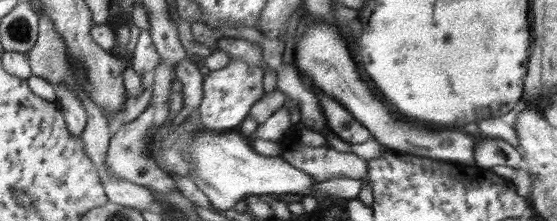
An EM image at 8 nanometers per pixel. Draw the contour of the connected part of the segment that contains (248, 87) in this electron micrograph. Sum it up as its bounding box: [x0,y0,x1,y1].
[196,58,263,131]

